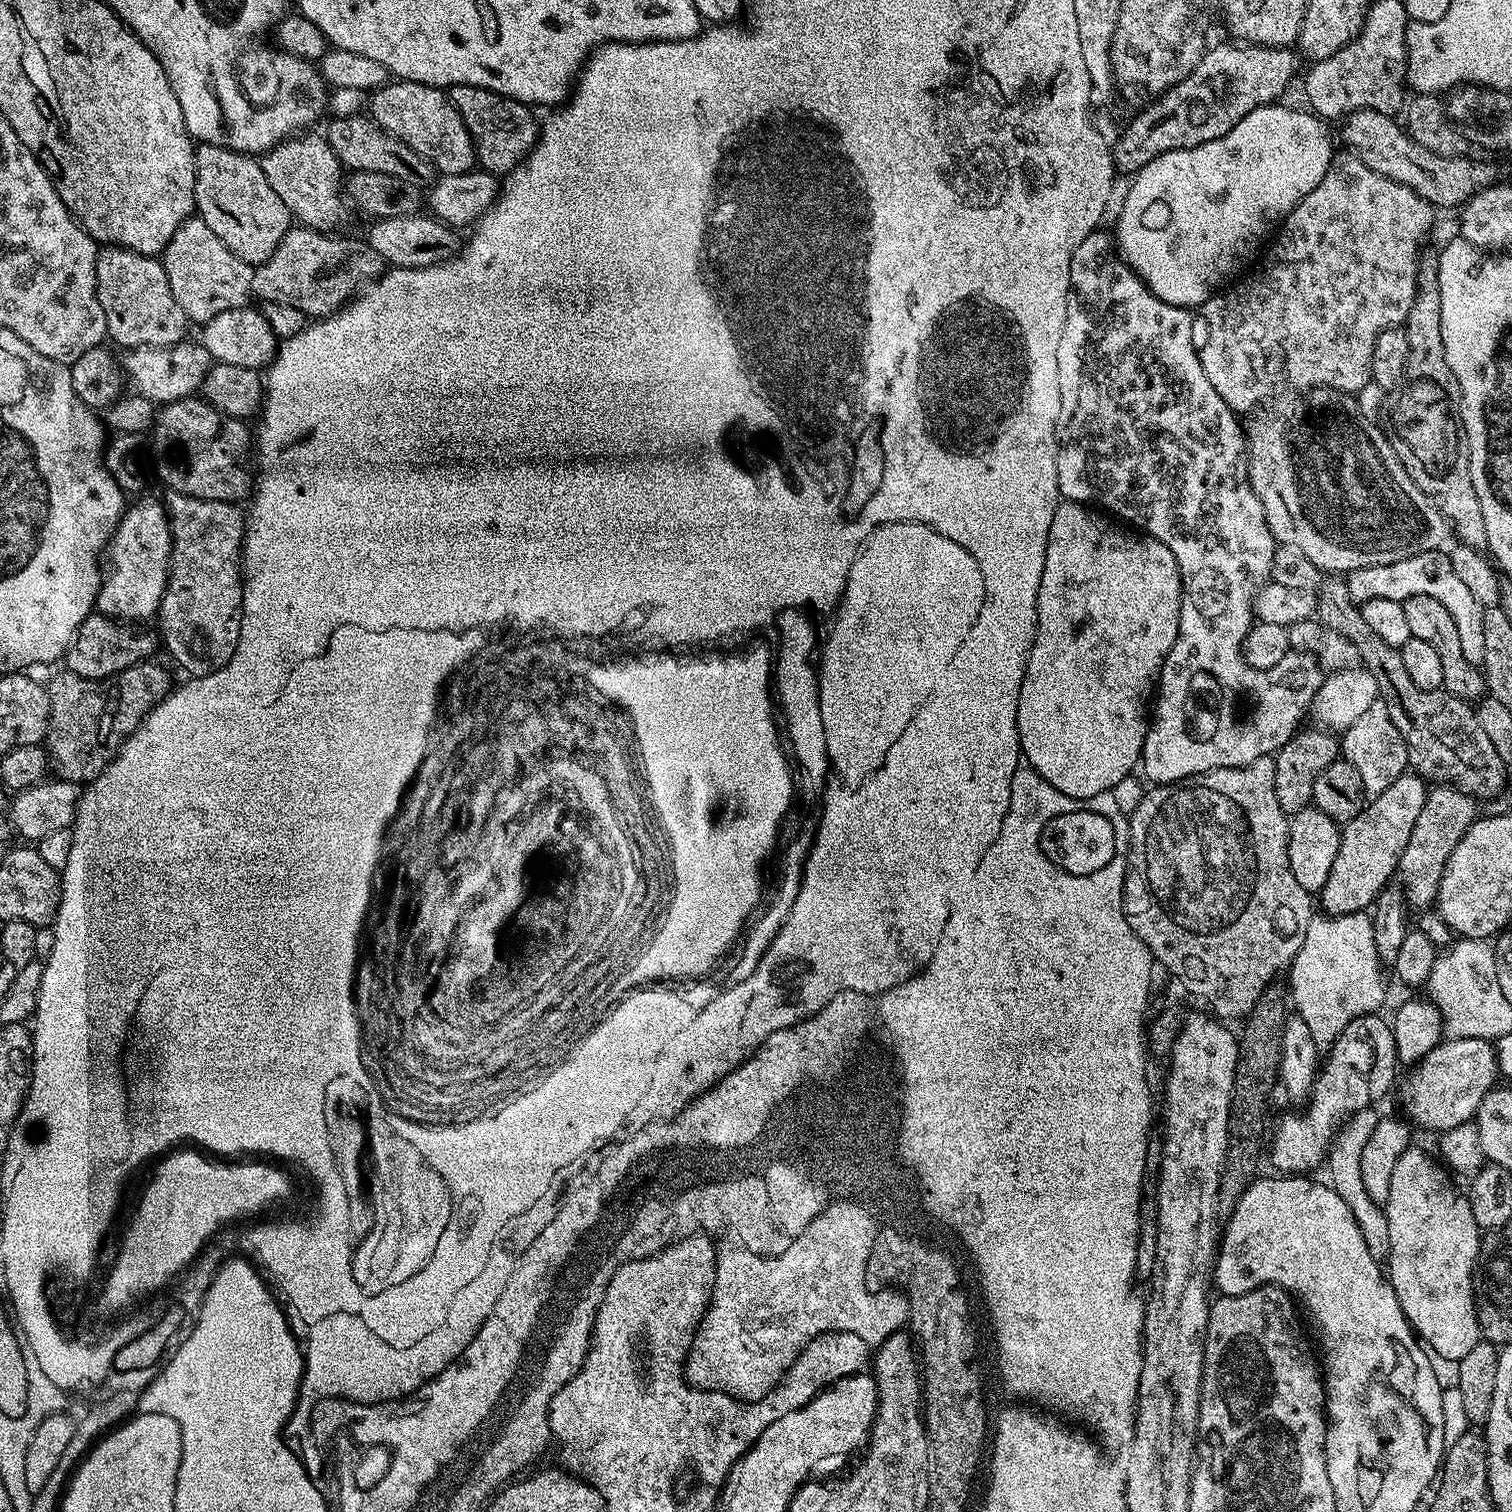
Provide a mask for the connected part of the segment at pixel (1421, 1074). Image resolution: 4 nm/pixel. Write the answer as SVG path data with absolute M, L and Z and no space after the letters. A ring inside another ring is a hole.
M1444 1038L1409 1072L1412 1073L1405 1078L1404 1085L1403 1080L1399 1085L1403 1115L1416 1128L1443 1134L1469 1123L1482 1098L1497 1087L1496 1049L1491 1039Z

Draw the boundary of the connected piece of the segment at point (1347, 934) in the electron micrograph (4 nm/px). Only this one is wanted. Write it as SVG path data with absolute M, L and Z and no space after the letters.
M1367 911L1355 912L1354 914L1342 914L1341 916L1330 916L1327 914L1313 915L1310 926L1306 926L1306 938L1302 938L1302 946L1298 950L1298 954L1290 967L1287 969L1288 984L1292 987L1290 990L1290 1004L1294 1009L1295 1015L1300 1016L1303 1022L1306 1022L1310 1029L1311 1037L1314 1038L1314 1045L1320 1054L1327 1054L1332 1048L1332 1043L1342 1034L1342 1030L1346 1030L1346 1026L1350 1026L1350 1022L1354 1022L1363 1016L1371 1016L1381 1011L1380 1007L1384 1004L1384 972L1385 965L1380 963L1378 958L1378 950L1374 946L1374 926L1372 925L1372 916Z

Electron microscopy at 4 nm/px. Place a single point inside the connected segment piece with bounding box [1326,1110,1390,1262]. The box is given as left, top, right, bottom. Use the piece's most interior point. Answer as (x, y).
(1344, 1159)

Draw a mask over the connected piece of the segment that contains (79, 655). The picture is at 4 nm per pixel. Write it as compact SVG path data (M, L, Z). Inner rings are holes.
M93 614L87 616L80 624L68 646L66 653L67 671L78 674L91 680L101 680L107 676L115 676L116 673L126 670L135 664L143 664L156 652L158 640L155 635L148 632L140 632L136 636L135 627L124 622L117 622L109 617Z

